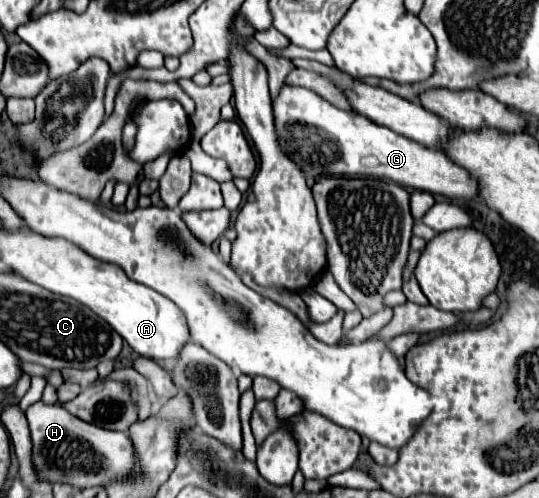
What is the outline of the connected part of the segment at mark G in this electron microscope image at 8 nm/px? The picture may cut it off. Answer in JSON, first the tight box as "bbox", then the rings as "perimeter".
{"bbox":[273,86,477,198],"perimeter":[[[281,86],[279,96],[273,98],[273,118],[275,132],[279,134],[279,148],[305,172],[305,176],[391,180],[403,188],[425,190],[449,198],[477,198],[475,180],[441,150],[431,150],[395,134],[353,110],[341,110],[303,86]]]}

